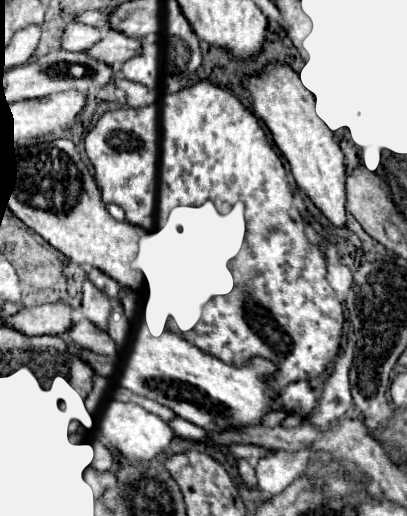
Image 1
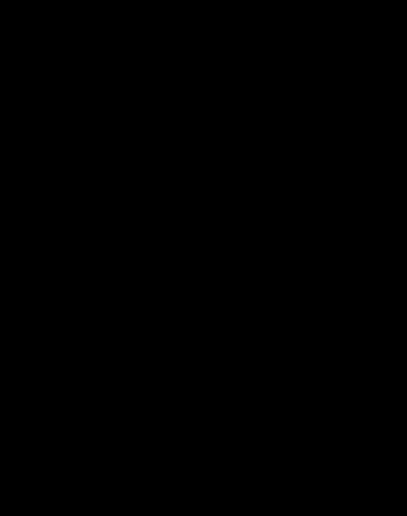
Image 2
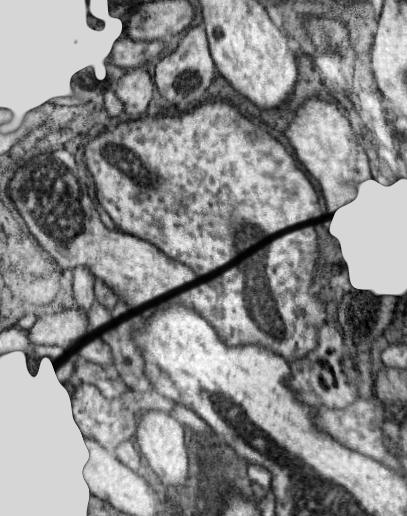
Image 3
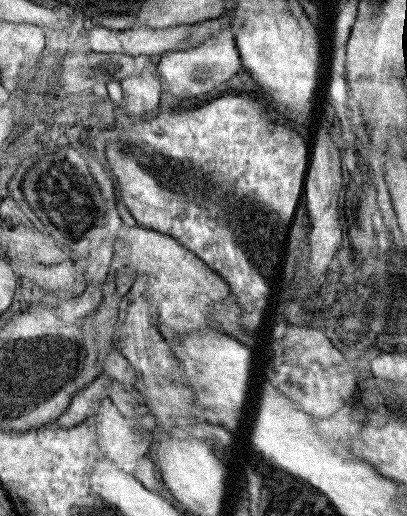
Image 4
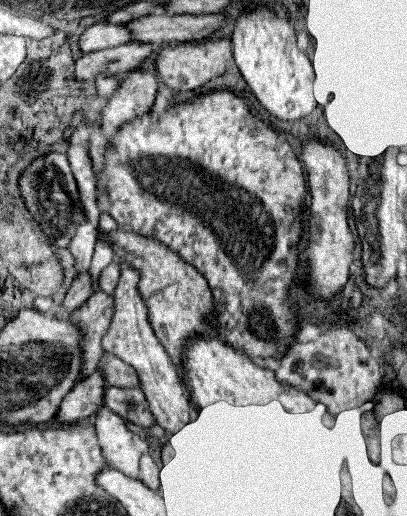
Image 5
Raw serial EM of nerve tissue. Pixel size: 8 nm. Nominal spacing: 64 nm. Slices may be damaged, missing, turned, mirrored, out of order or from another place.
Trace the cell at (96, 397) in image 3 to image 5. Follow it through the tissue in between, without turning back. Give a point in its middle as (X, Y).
(124, 450)

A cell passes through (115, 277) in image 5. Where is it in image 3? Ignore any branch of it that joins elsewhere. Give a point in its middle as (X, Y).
(107, 297)

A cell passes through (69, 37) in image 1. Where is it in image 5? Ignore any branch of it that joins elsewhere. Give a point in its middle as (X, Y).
(97, 38)

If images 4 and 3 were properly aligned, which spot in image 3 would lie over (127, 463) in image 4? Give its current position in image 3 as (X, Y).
(115, 449)

